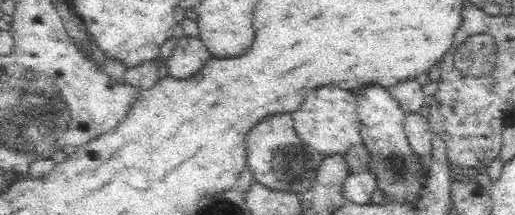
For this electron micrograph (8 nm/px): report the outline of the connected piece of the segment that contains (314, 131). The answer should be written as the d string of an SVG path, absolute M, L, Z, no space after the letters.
M332 85L308 90L308 96L304 98L300 108L291 115L296 134L324 157L332 154L344 155L348 148L362 143L357 95L348 89Z

